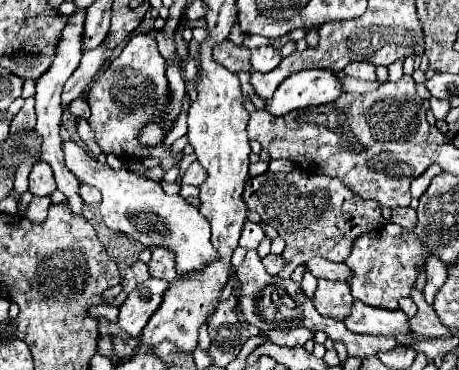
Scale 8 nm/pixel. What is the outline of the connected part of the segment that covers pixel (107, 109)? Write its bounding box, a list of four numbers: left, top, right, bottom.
[88,32,182,170]

